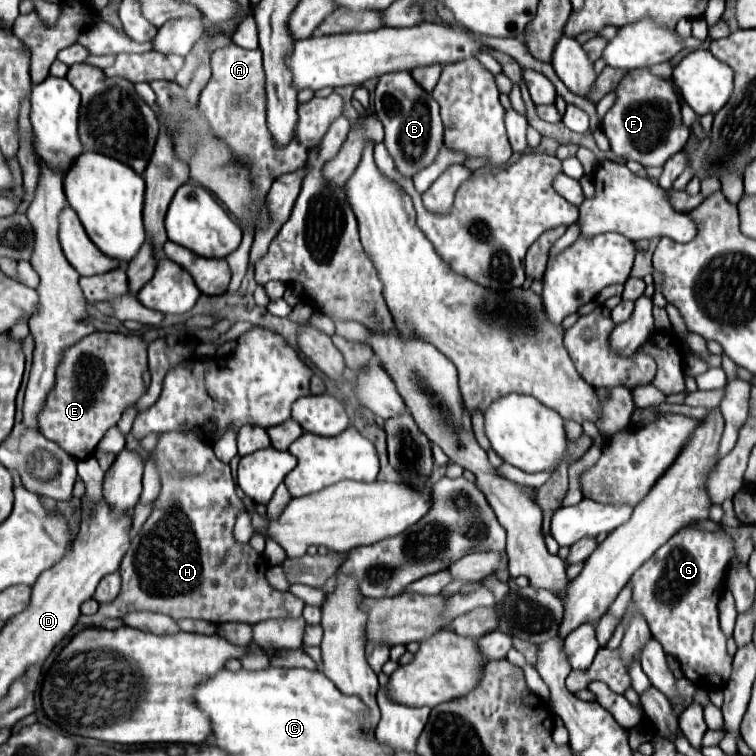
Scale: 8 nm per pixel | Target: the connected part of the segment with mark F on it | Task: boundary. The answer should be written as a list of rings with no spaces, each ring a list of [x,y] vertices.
[[[636,68],[622,78],[616,88],[614,104],[602,120],[602,132],[618,158],[640,162],[644,168],[664,166],[670,156],[684,148],[690,136],[690,128],[682,122],[680,104],[672,84],[666,78],[654,76],[648,68]]]

